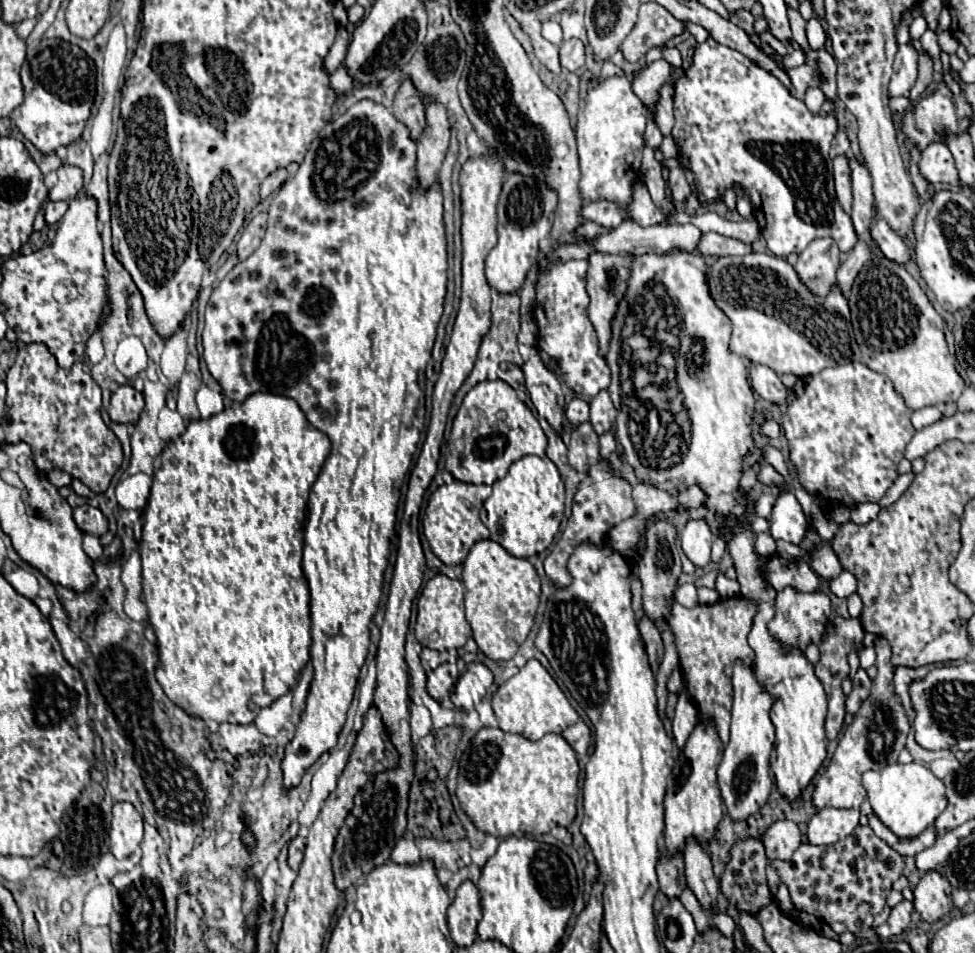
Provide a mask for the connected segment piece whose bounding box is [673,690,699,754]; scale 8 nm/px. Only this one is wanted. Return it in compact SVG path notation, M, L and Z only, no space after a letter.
M683 690L679 694L677 708L675 708L675 718L673 718L673 736L675 736L675 744L677 744L679 754L683 752L683 746L687 742L691 730L697 726L697 722L699 722L699 712L693 706L687 690Z

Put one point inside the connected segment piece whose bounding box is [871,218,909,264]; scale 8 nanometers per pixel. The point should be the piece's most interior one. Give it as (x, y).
(893, 247)

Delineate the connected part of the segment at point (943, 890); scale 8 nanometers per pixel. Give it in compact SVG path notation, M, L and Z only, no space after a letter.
M943 870L925 872L921 882L915 886L915 910L921 914L925 922L937 922L953 908L951 884L943 878Z

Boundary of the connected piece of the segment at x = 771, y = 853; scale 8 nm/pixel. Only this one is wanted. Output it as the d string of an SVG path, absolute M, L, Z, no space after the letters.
M779 820L779 822L773 822L765 830L763 844L765 844L769 860L775 860L775 858L787 860L799 848L799 844L801 844L801 832L799 832L795 822L791 822L791 820Z

